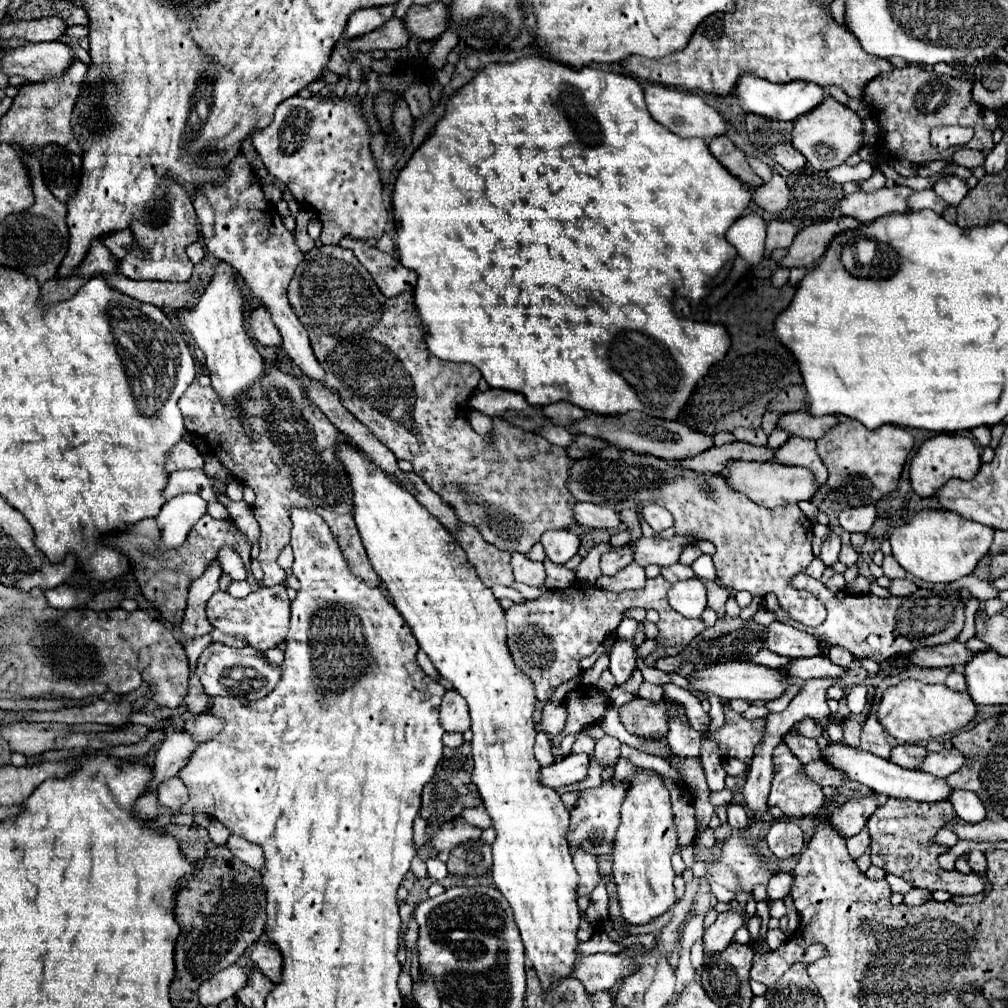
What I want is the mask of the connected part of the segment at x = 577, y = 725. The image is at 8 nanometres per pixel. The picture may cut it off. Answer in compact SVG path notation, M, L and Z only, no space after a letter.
M576 688L564 698L564 706L568 710L568 718L562 736L576 734L582 728L600 722L610 706L610 698L598 688Z

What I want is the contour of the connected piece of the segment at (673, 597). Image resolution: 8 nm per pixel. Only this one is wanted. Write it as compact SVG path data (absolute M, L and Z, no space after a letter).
M698 578L676 582L668 590L668 602L678 614L686 618L700 618L706 608L706 586Z

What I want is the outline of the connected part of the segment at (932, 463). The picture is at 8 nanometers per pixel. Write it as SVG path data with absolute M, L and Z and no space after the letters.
M938 434L938 436L928 438L914 454L910 462L910 482L916 494L932 496L934 490L944 486L950 478L970 480L980 470L980 466L982 466L980 450L970 438L954 436L954 434Z

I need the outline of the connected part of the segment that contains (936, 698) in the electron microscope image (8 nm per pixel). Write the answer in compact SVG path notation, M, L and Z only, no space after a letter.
M902 680L890 686L878 706L878 722L884 730L900 742L916 744L928 742L938 736L952 734L964 728L976 716L976 706L966 692L954 692L944 684L922 684L918 680Z

